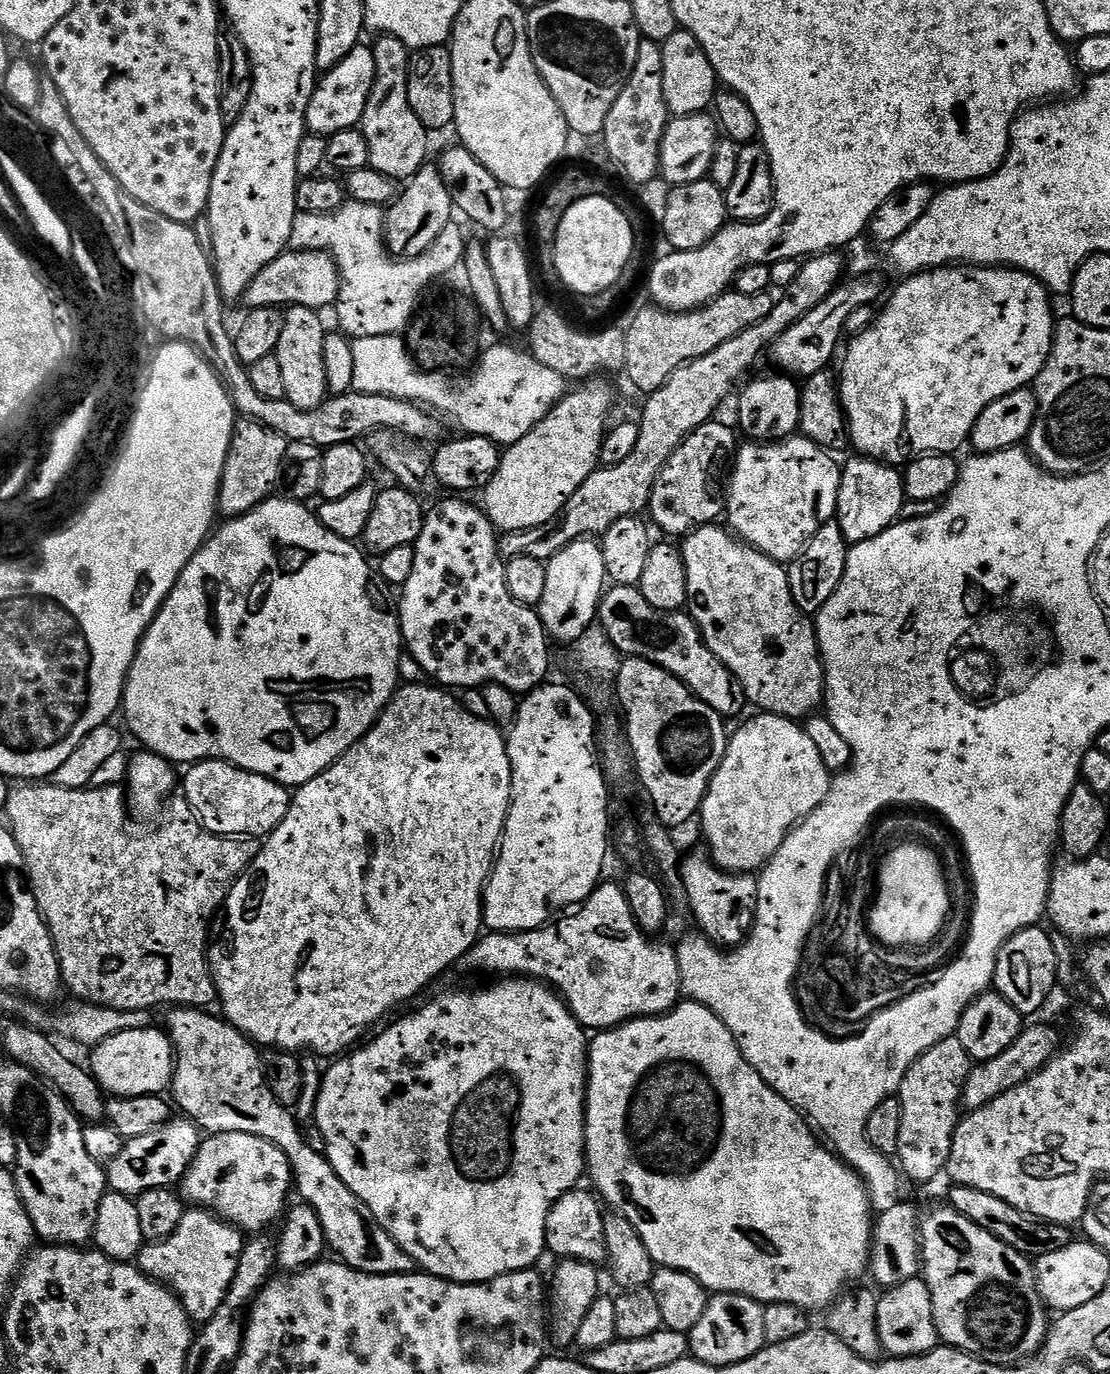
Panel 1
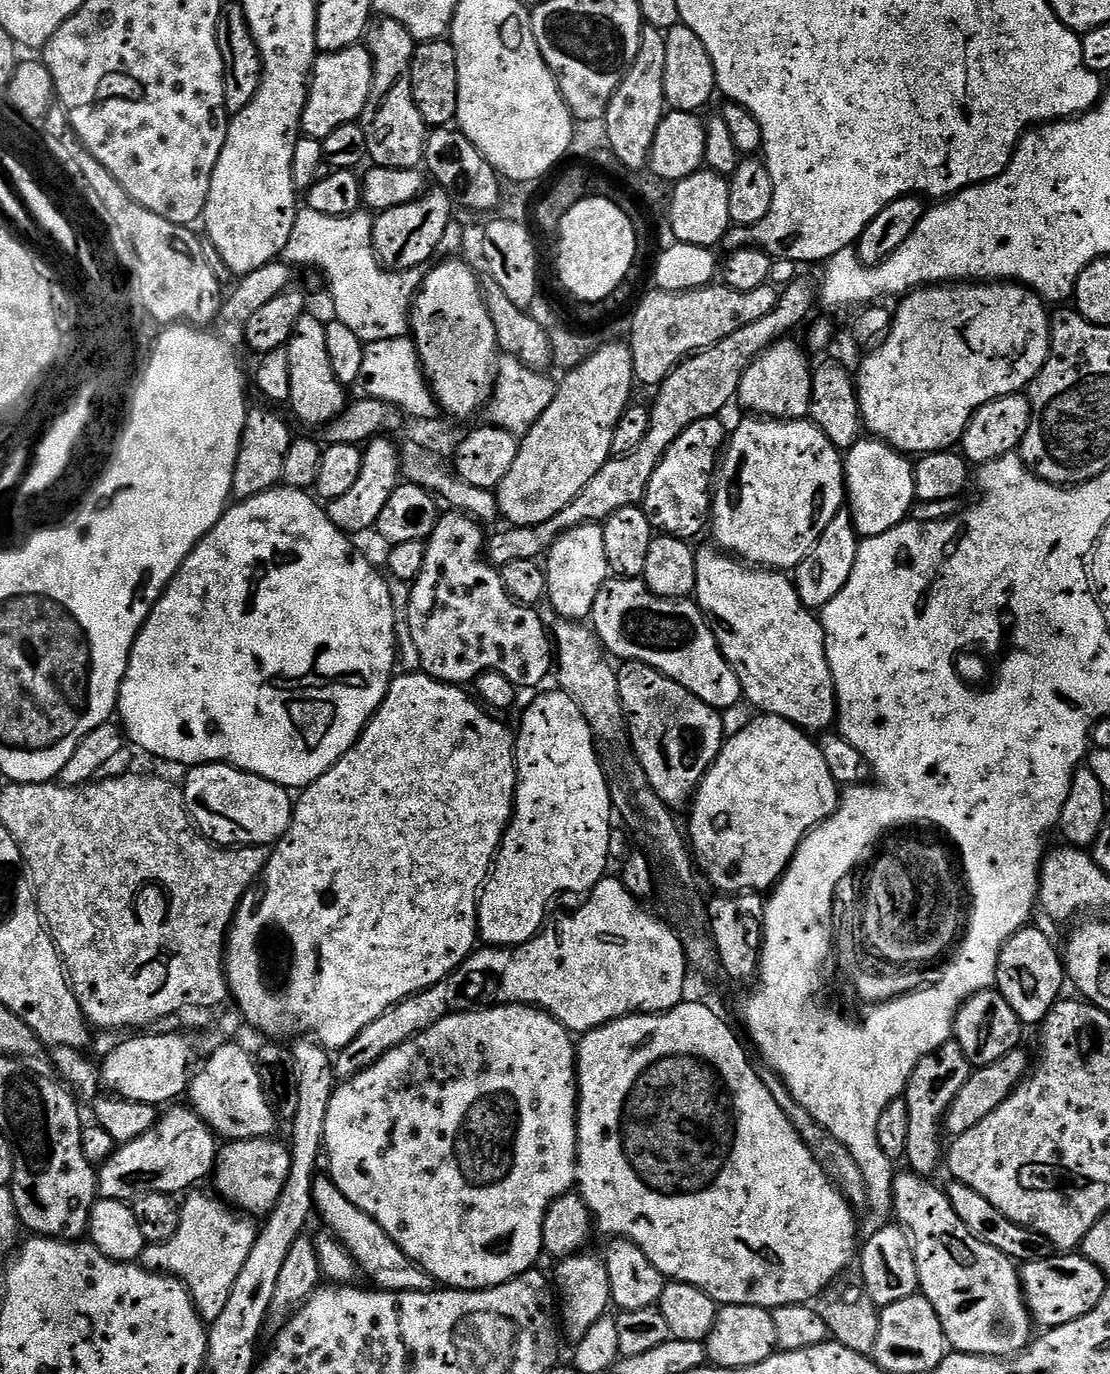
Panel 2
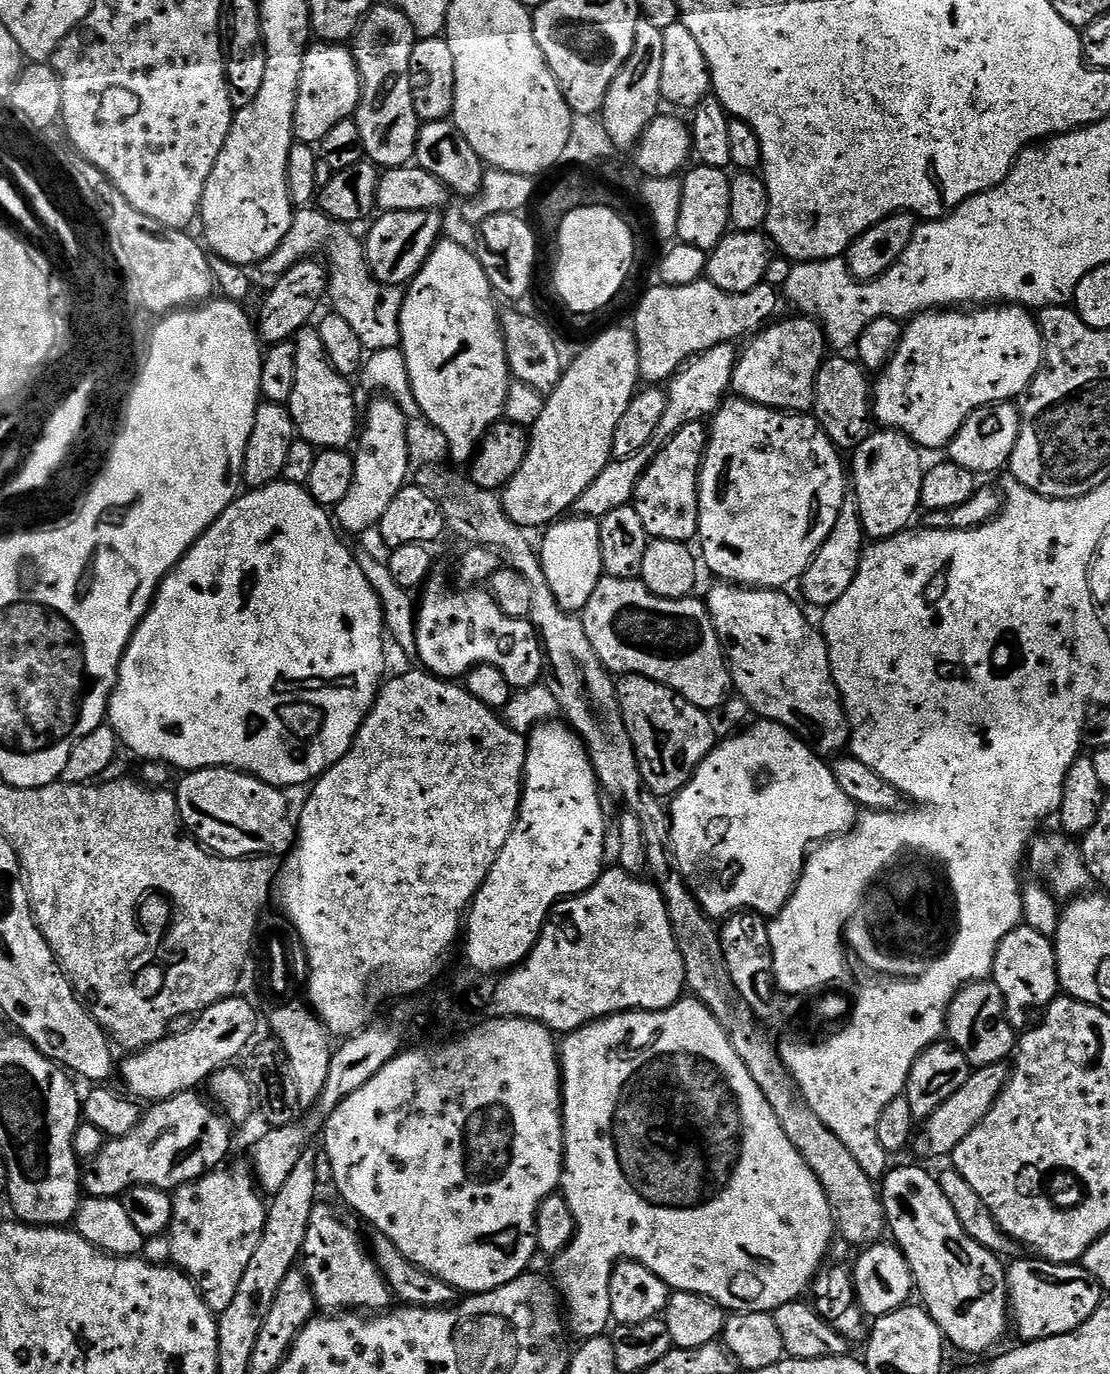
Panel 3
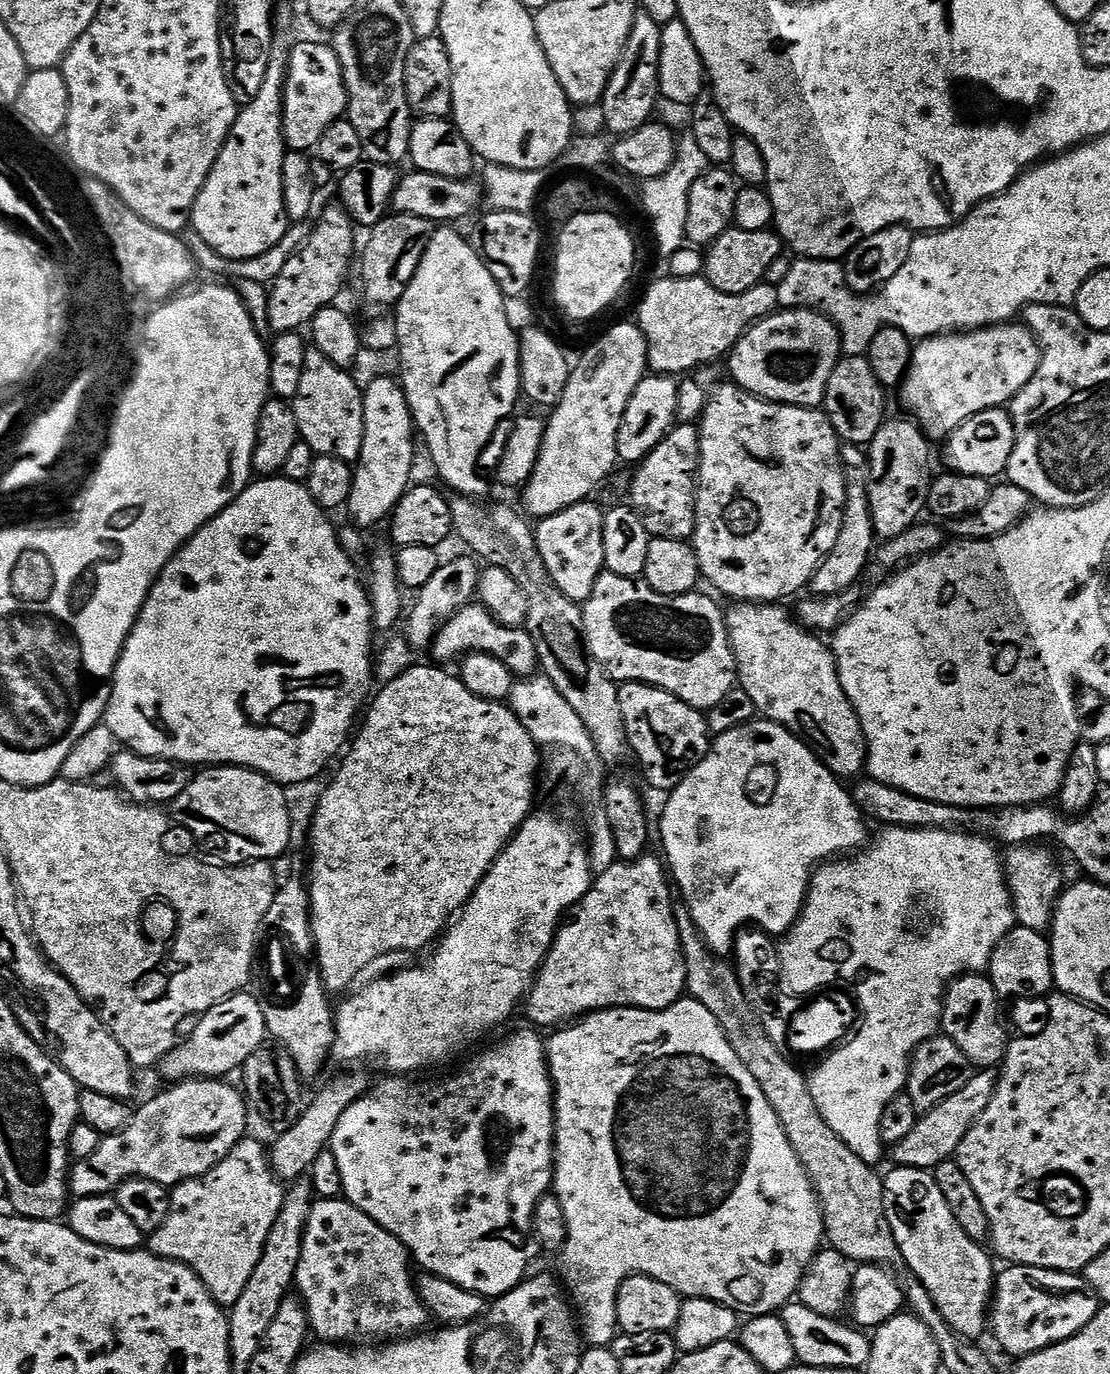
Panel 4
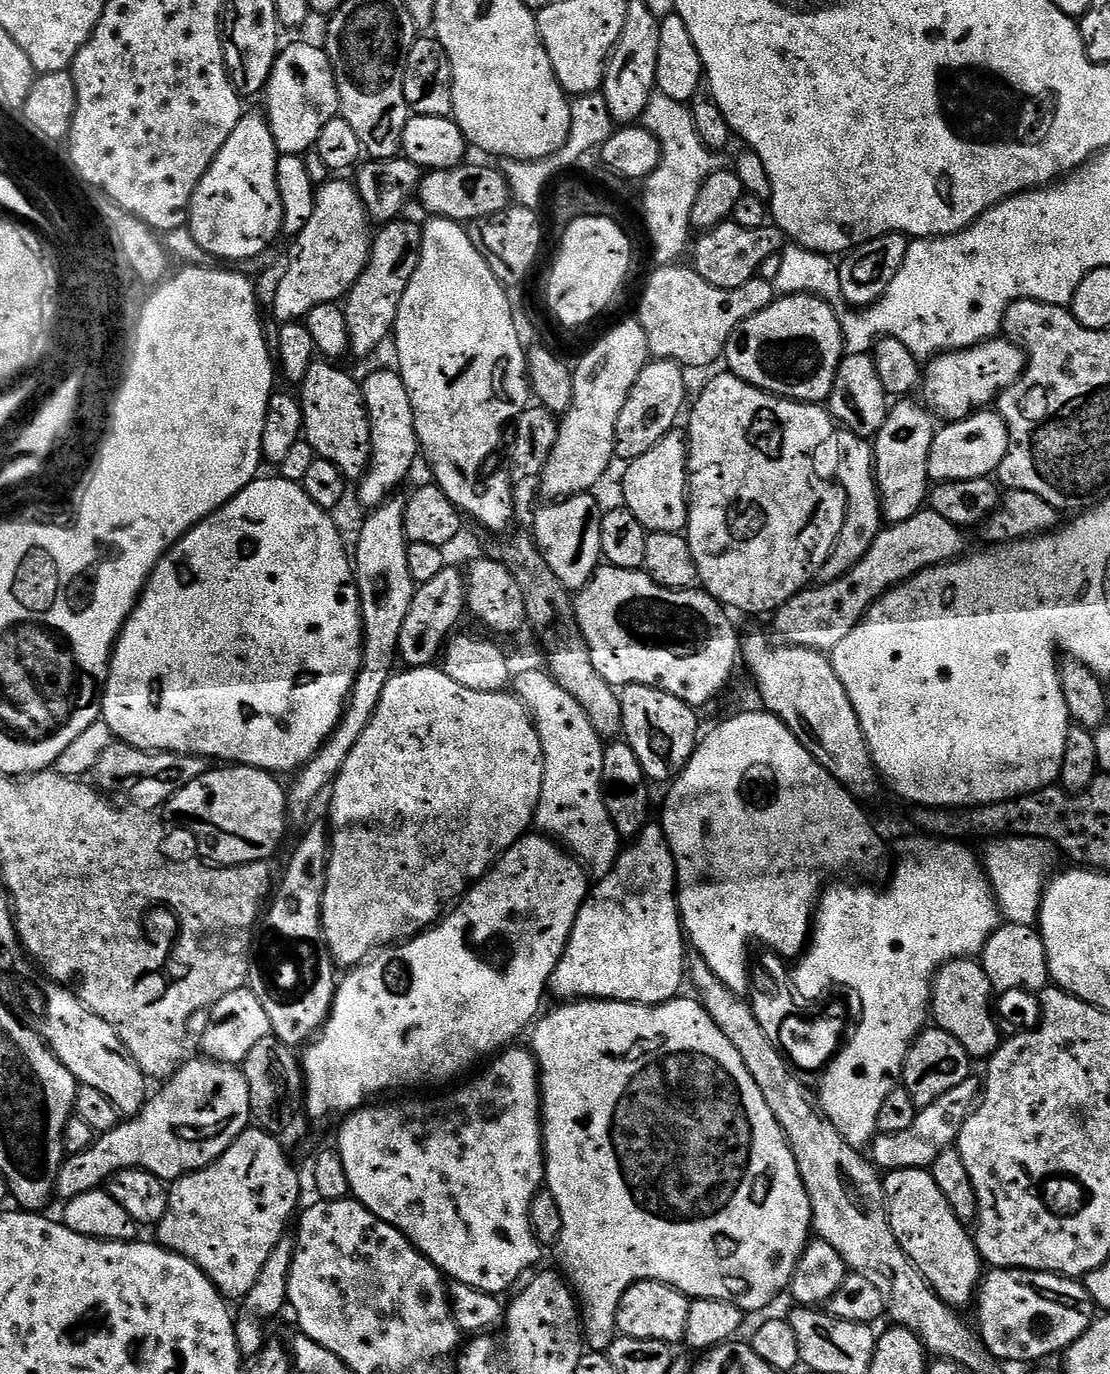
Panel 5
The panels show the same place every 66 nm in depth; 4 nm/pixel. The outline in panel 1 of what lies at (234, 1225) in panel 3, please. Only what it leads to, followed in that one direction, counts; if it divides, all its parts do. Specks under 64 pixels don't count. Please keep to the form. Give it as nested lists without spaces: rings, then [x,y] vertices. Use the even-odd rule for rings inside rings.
[[[188,1210],[182,1222],[178,1222],[178,1230],[167,1240],[145,1243],[140,1249],[138,1264],[151,1279],[175,1293],[189,1321],[202,1326],[222,1306],[234,1282],[245,1243],[241,1229],[217,1218],[211,1211]]]

